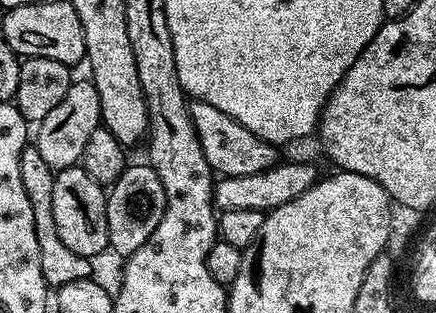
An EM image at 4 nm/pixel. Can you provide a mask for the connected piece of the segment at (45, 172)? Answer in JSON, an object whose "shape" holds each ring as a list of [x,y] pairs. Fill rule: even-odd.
{"shape":[[[35,144],[25,146],[20,161],[22,168],[22,186],[26,188],[26,196],[30,200],[30,208],[34,212],[34,232],[38,236],[38,252],[42,260],[42,276],[49,288],[59,288],[66,284],[74,284],[74,280],[92,278],[93,263],[87,258],[78,256],[78,252],[70,252],[66,244],[62,244],[62,236],[58,236],[58,224],[54,224],[54,180],[56,175],[50,164],[42,160],[42,152],[38,152]]]}

